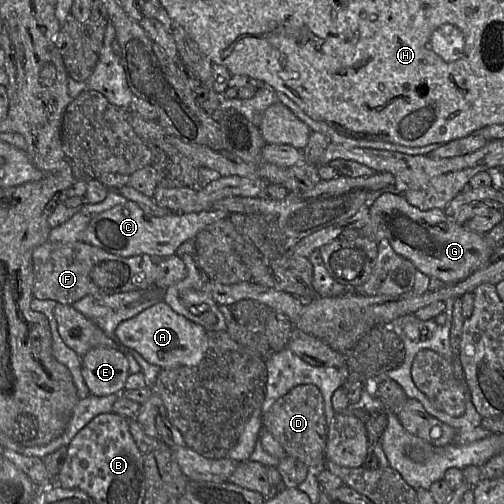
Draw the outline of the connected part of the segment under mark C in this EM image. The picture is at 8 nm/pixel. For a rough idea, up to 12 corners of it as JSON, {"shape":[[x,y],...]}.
{"shape":[[127,201],[95,216],[82,242],[164,259],[222,210],[146,214]]}

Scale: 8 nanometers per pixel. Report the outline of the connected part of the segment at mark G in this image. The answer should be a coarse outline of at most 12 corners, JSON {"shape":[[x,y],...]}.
{"shape":[[403,195],[371,204],[361,235],[454,284],[495,251],[443,210]]}

